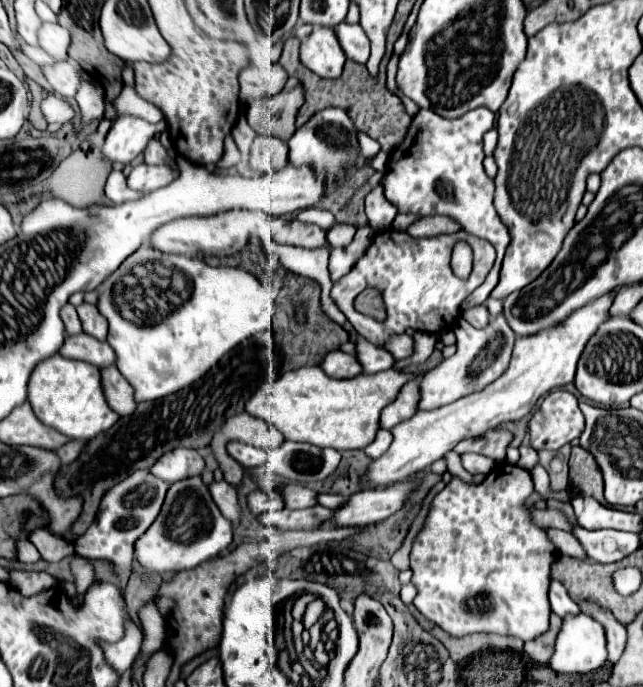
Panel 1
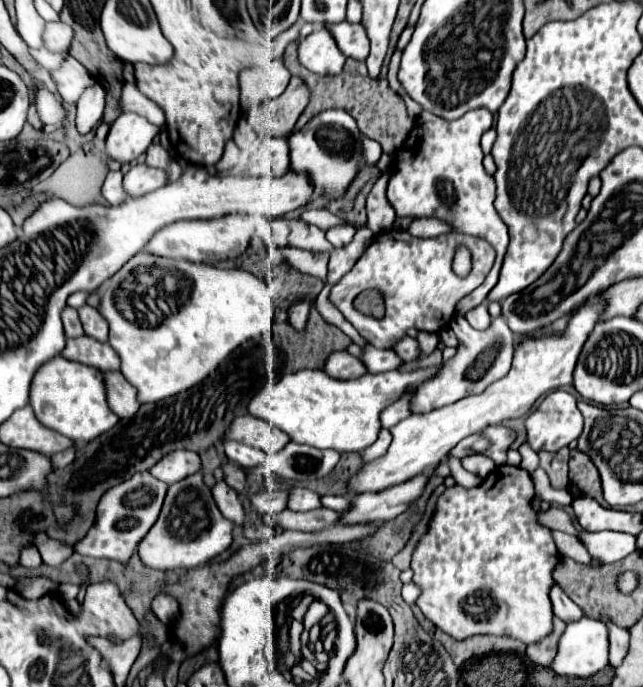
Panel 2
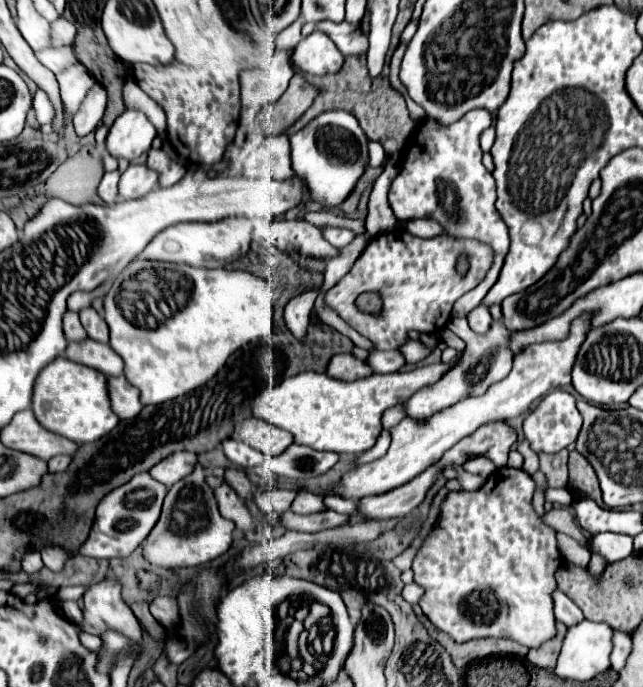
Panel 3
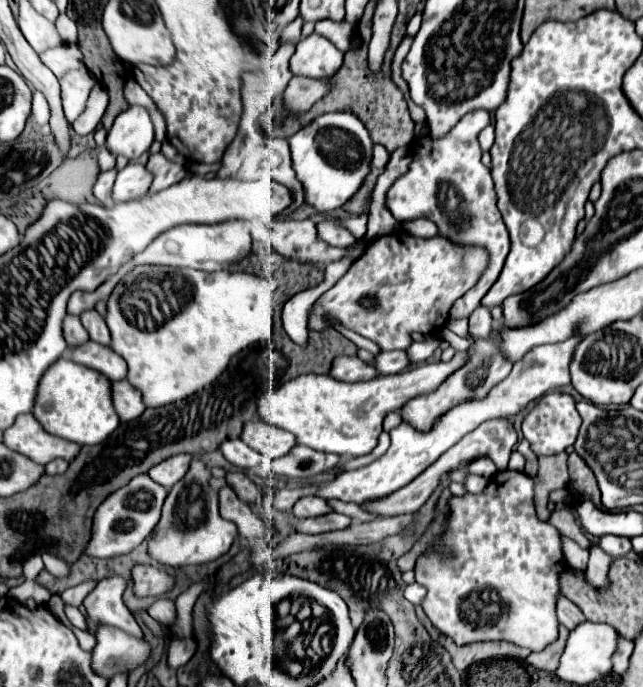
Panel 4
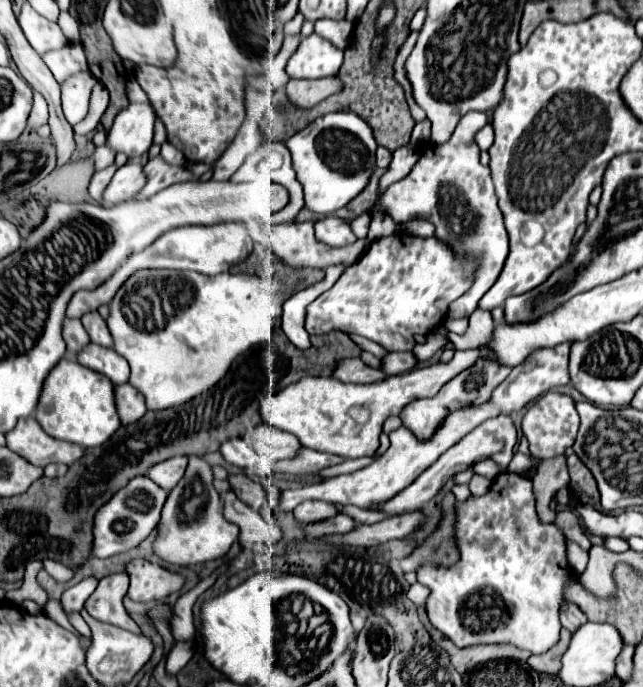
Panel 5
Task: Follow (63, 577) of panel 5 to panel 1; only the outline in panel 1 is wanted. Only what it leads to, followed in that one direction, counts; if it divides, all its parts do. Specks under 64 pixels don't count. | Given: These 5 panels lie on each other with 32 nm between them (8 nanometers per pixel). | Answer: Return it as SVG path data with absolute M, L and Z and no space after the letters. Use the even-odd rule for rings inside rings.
M36 530L30 534L30 542L38 548L40 556L46 560L46 562L60 562L62 558L66 556L72 556L74 554L74 548L70 542L62 540L62 538L56 538L52 536L50 532L46 530Z

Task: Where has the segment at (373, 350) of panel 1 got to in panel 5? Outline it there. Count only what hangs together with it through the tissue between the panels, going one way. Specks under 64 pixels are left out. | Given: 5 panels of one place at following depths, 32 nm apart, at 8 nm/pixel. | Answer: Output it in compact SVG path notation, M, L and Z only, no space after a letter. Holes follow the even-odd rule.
M390 352L384 360L382 360L382 370L390 376L394 374L404 374L414 370L418 364L416 356L410 352Z

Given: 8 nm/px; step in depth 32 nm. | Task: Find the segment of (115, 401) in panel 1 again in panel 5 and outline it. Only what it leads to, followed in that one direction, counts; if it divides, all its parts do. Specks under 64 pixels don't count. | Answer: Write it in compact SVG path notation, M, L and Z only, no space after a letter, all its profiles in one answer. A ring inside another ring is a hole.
M130 384L116 386L114 394L116 394L118 414L120 414L120 420L124 426L138 422L146 414L146 400L134 386L130 386Z

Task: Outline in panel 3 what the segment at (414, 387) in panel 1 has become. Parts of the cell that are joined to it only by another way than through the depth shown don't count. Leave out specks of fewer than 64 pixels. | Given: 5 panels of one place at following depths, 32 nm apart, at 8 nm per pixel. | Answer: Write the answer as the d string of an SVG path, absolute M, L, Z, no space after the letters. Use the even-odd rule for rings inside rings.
M394 406L394 408L390 408L390 410L382 416L382 426L384 426L384 430L394 428L402 418L404 418L404 406Z

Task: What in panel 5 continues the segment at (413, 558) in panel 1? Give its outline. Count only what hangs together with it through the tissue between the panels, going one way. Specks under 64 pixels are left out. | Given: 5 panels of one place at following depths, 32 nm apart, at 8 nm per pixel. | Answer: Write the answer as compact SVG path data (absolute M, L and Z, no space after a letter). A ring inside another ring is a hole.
M506 472L502 474L502 478L494 480L490 492L486 496L472 496L468 502L458 502L458 522L456 522L456 540L460 546L460 562L452 568L438 568L438 566L422 566L418 570L418 582L430 588L430 596L426 600L426 610L428 610L428 618L432 622L434 628L438 628L446 638L450 638L458 648L466 648L466 646L476 646L476 644L512 644L518 646L522 650L530 650L532 654L544 654L548 652L552 646L558 644L560 640L560 608L566 602L566 586L570 584L570 564L566 558L566 536L564 532L556 526L556 524L542 524L536 516L535 499L532 494L532 480L524 478L520 474L512 474Z

